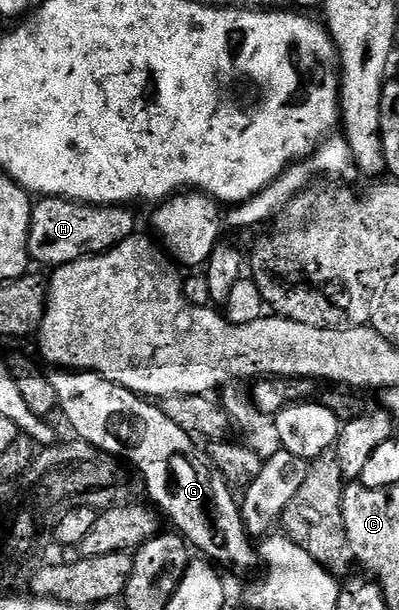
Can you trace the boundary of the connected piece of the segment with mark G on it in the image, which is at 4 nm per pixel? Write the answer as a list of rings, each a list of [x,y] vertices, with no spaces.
[[[62,367],[56,368],[54,372],[50,374],[53,391],[59,400],[61,414],[63,413],[64,419],[71,424],[71,429],[75,432],[72,434],[78,440],[87,441],[93,447],[122,459],[136,474],[139,472],[147,480],[150,504],[165,517],[167,515],[176,525],[172,526],[178,530],[192,550],[200,549],[204,553],[200,554],[208,562],[219,567],[228,565],[231,569],[251,569],[254,565],[260,564],[261,558],[253,544],[253,538],[247,534],[247,528],[243,526],[241,505],[237,497],[236,501],[234,497],[236,494],[207,457],[201,445],[199,447],[200,442],[192,434],[177,427],[177,423],[173,423],[173,419],[169,419],[169,415],[165,415],[162,408],[146,396],[121,387],[116,381],[105,379],[100,373],[72,371]]]

